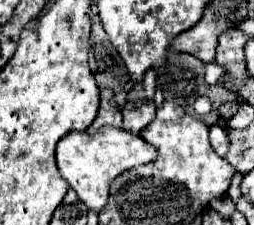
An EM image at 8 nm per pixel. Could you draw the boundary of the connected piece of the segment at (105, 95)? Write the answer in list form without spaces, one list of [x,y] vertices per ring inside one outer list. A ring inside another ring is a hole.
[[[110,88],[100,90],[100,110],[98,110],[96,120],[86,130],[88,134],[96,134],[98,128],[102,126],[118,126],[118,128],[122,126],[122,114],[116,106],[112,106],[112,98],[114,98],[114,92]]]

